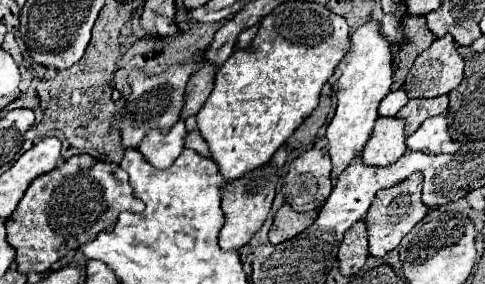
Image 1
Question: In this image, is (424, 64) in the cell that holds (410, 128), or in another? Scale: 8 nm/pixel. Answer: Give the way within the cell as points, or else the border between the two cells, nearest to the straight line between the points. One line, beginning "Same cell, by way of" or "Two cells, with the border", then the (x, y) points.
Two cells, with the border (410, 100), (416, 98), (440, 97), (441, 95), (448, 94)

